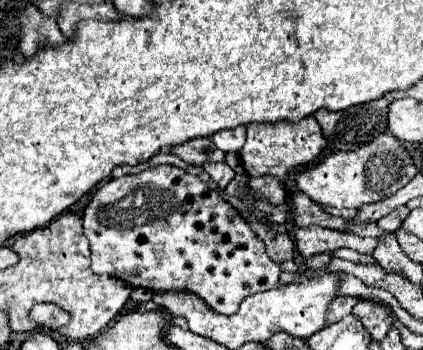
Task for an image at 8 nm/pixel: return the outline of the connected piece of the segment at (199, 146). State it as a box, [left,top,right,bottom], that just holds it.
[171,136,225,166]

